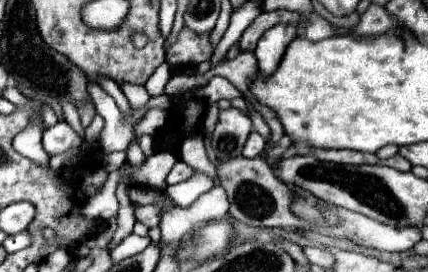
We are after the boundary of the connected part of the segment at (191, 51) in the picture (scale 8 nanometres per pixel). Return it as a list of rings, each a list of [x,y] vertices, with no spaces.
[[[184,26],[176,36],[176,42],[166,50],[166,62],[172,66],[198,66],[200,62],[210,60],[212,52],[210,32],[198,34]]]

